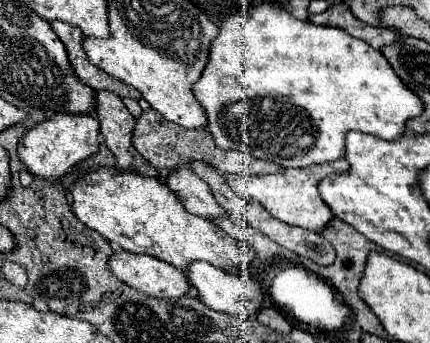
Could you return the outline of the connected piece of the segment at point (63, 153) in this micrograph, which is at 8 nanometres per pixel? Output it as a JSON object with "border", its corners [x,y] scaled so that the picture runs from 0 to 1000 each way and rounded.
{"border":[[[130,332],[116,350],[79,367],[51,408],[47,408],[47,466],[60,478],[70,507],[93,513],[112,531],[144,525],[158,513],[172,484],[214,449],[228,443],[228,350],[209,332]]]}

